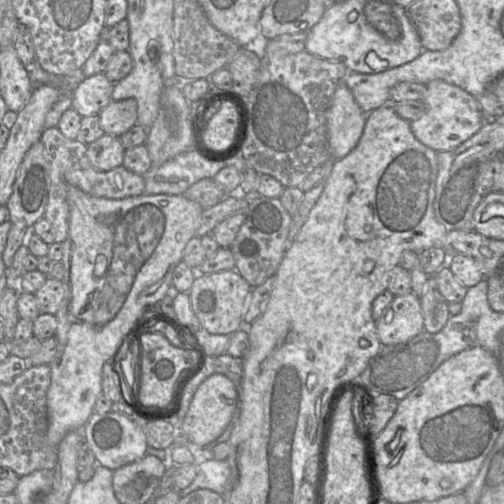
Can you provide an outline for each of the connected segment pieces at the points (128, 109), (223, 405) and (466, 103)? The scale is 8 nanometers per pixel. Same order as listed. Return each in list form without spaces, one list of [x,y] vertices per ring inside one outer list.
[[[134,98],[112,100],[99,113],[100,126],[104,133],[122,136],[137,124],[138,106]]]
[[[212,374],[196,390],[181,430],[186,438],[198,446],[207,446],[225,431],[237,408],[237,391],[233,382],[223,374]]]
[[[432,80],[426,84],[423,101],[426,111],[421,118],[410,122],[410,128],[422,144],[436,152],[455,149],[476,134],[485,123],[477,98],[443,80]]]

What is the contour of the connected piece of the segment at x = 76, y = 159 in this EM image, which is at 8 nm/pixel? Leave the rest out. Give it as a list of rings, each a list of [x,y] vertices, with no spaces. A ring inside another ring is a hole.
[[[58,127],[44,129],[40,141],[48,154],[51,188],[44,213],[54,230],[54,240],[63,243],[68,236],[69,205],[67,202],[68,186],[74,186],[84,193],[106,199],[123,199],[145,194],[144,177],[127,170],[123,165],[110,171],[98,171],[87,157],[87,144],[64,136]]]

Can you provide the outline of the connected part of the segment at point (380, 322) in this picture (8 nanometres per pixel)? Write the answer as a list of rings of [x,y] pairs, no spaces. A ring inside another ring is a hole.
[[[414,293],[394,296],[391,304],[384,310],[376,320],[376,331],[383,345],[394,345],[405,342],[424,330],[423,315],[420,305],[420,297]]]

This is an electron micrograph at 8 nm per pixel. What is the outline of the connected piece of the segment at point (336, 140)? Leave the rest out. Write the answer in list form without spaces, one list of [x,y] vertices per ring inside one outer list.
[[[343,81],[336,89],[327,111],[326,128],[330,157],[340,159],[350,153],[363,133],[366,113]]]

